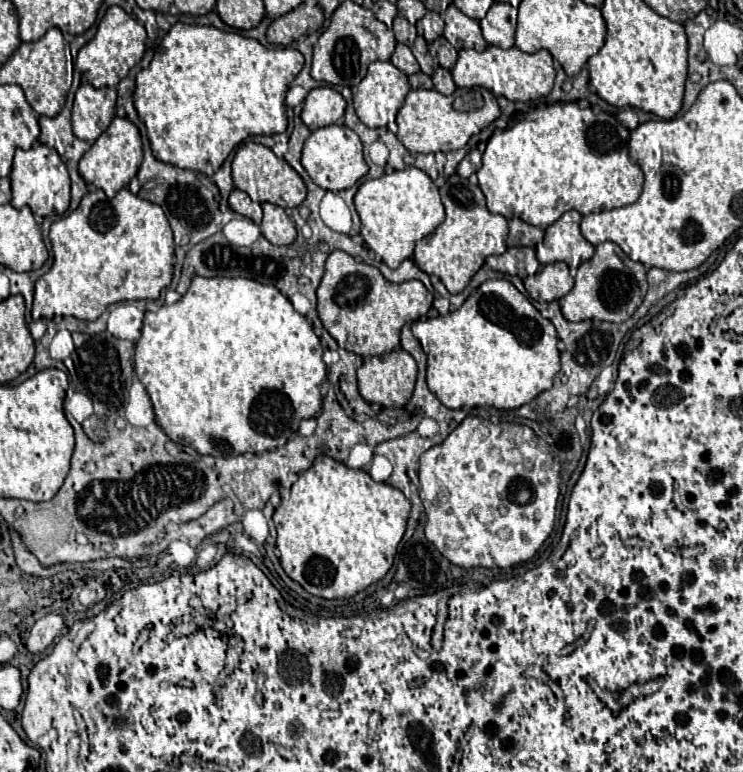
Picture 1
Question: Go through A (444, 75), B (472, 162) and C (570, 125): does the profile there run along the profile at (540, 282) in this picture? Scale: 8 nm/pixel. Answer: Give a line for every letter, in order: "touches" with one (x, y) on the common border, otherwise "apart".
A: apart
B: apart
C: apart

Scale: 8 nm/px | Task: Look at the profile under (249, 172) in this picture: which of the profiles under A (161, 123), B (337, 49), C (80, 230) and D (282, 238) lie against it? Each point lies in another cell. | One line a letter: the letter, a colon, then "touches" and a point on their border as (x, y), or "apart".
A: touches (240, 143)
B: apart
C: apart
D: touches (275, 204)

